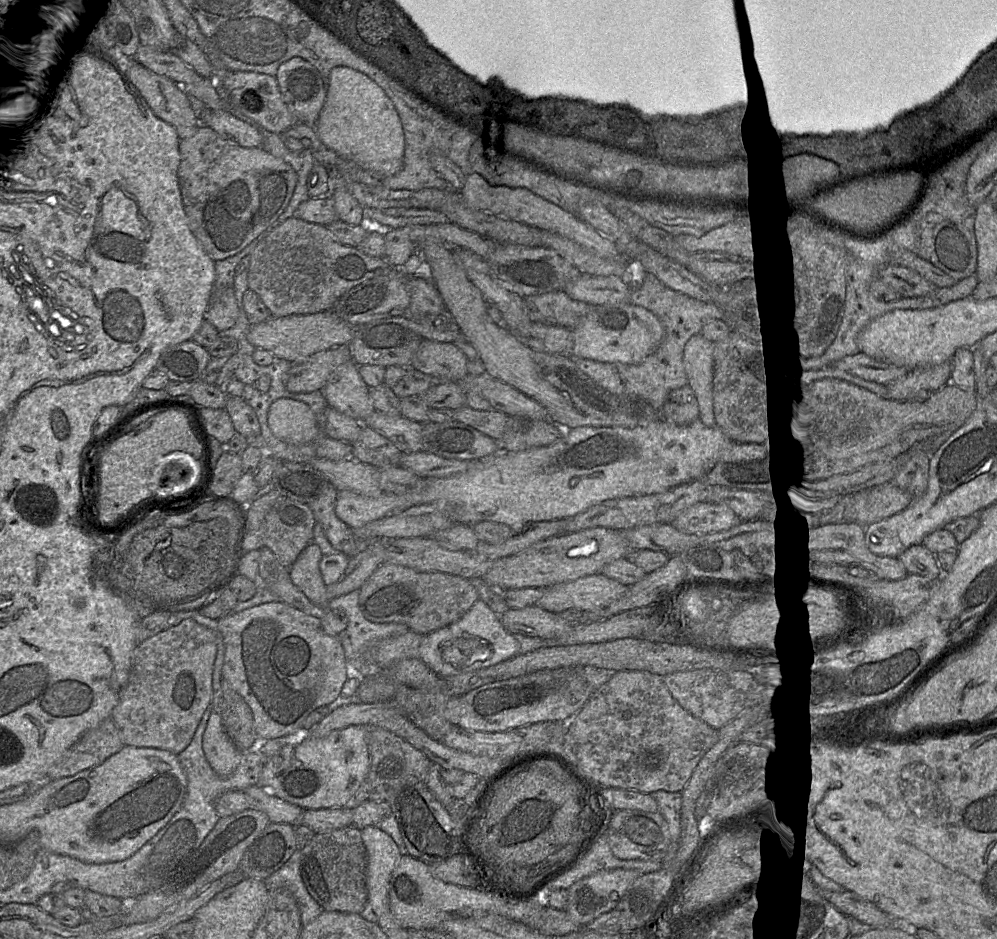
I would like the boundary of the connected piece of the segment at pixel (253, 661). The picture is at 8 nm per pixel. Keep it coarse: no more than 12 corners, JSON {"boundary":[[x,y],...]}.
{"boundary":[[319,613],[217,620],[222,677],[257,738],[305,734],[348,678]]}

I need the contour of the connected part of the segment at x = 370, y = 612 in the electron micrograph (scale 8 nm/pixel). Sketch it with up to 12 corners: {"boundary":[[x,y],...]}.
{"boundary":[[382,563],[359,589],[373,623],[427,635],[478,600],[470,579]]}

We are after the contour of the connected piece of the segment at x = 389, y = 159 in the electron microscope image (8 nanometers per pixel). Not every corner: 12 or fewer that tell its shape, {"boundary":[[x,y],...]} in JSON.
{"boundary":[[331,70],[314,125],[339,157],[381,177],[403,164],[384,91]]}

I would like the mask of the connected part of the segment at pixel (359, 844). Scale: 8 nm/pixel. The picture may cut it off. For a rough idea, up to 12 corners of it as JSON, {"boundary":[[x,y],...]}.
{"boundary":[[351,825],[316,833],[300,875],[323,911],[360,914],[367,851]]}

